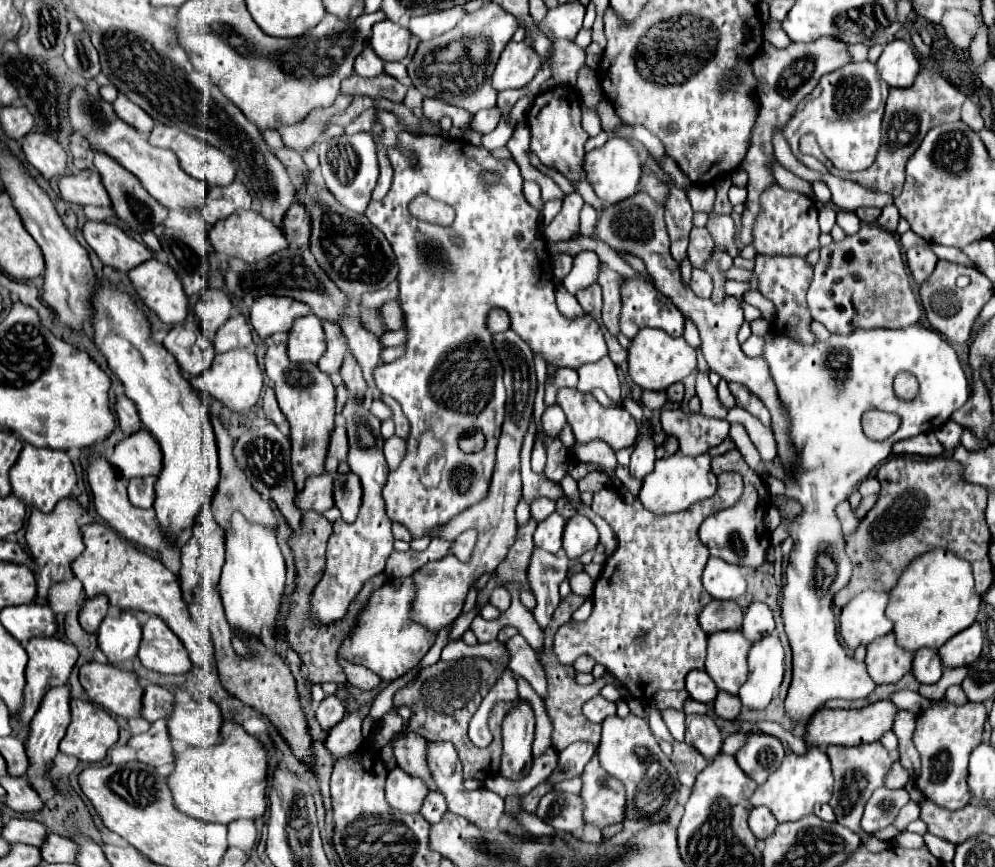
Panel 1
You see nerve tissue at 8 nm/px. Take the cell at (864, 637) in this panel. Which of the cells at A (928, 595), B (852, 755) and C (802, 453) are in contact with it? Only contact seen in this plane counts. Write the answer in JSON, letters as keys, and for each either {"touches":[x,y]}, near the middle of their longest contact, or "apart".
{"A":{"touches":[886,614]},"B":"apart","C":{"touches":[838,632]}}

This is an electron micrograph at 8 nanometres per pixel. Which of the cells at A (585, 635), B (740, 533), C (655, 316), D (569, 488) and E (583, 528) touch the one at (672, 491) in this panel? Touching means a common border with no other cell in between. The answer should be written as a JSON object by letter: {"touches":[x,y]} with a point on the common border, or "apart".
{"A":{"touches":[683,509]},"B":{"touches":[710,467]},"C":"apart","D":"apart","E":"apart"}

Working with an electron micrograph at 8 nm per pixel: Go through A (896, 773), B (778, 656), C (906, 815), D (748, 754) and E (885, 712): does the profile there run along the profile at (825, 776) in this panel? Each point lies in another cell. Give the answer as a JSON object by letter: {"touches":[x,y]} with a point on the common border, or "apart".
{"A":"apart","B":"apart","C":"apart","D":{"touches":[774,770]},"E":{"touches":[817,747]}}

